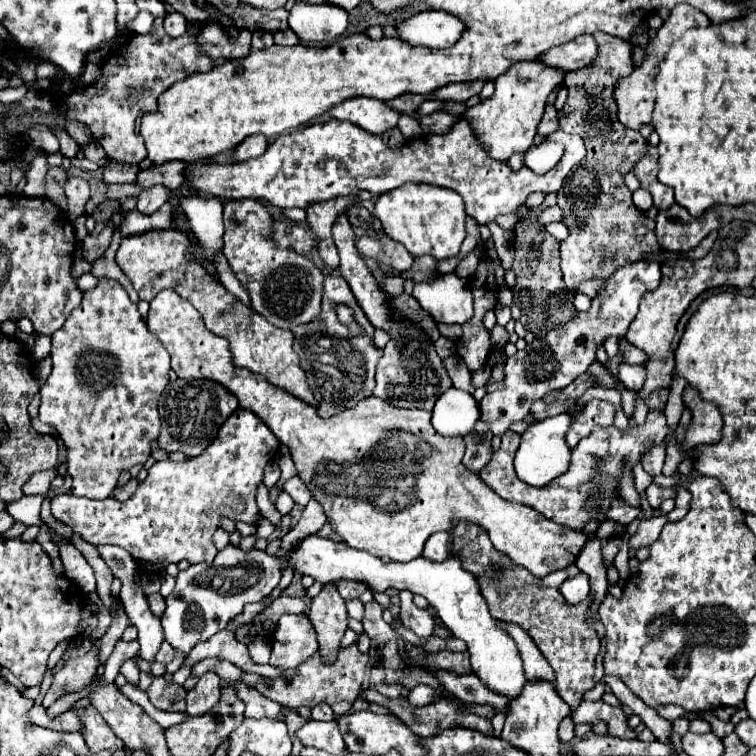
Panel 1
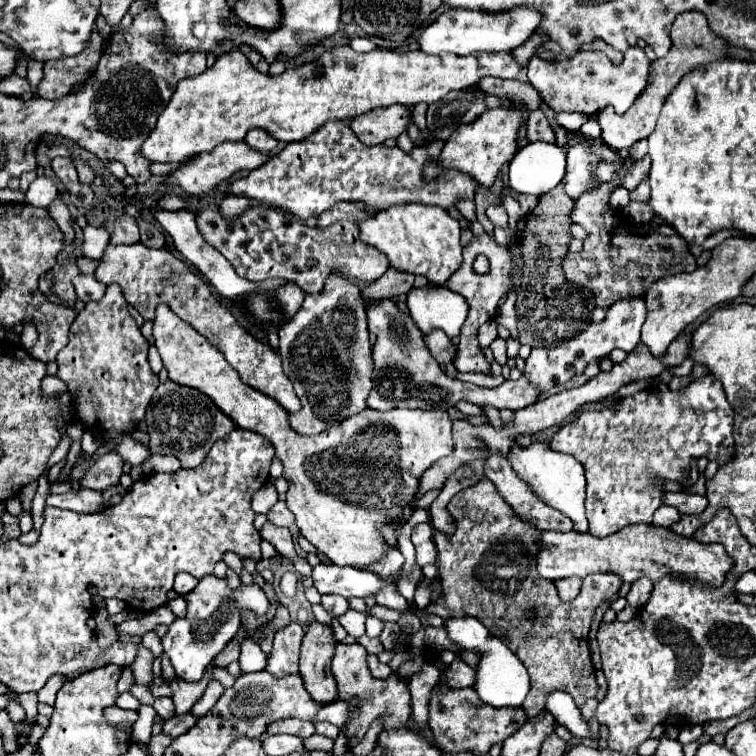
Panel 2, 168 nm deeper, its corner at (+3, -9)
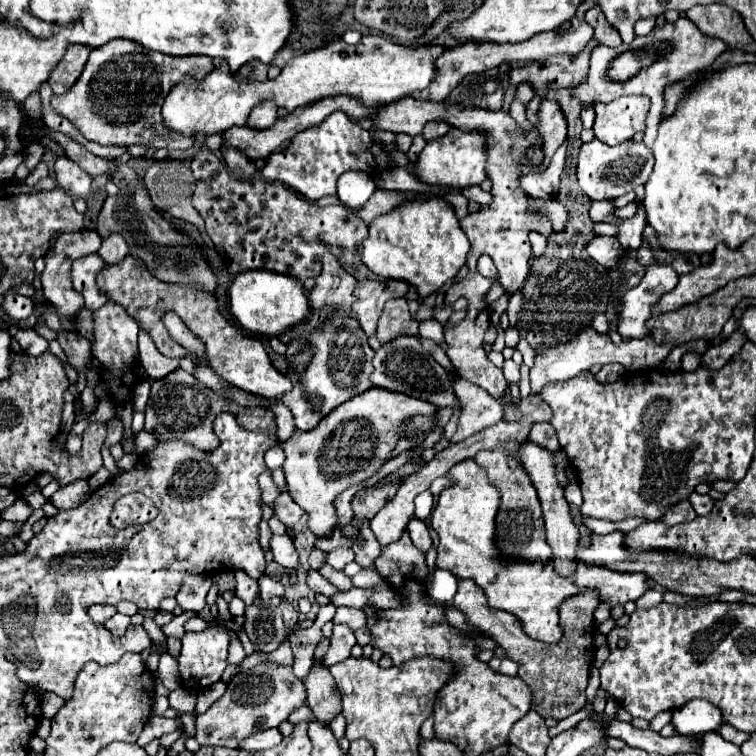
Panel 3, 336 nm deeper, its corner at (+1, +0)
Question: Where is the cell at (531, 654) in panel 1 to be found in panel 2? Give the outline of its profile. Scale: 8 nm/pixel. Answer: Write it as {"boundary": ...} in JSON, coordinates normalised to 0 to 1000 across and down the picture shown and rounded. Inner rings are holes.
{"boundary":[[[733,914],[722,925],[722,935],[725,935],[728,946],[733,946],[735,956],[743,959],[743,962],[749,962],[759,975],[786,980],[786,975],[780,970],[780,962],[778,962],[778,954],[770,948],[767,938],[762,935],[759,925],[751,917]]]}

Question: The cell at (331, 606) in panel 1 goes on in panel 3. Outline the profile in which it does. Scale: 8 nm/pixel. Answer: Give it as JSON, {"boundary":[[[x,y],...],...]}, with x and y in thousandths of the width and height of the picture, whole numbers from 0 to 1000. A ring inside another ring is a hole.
{"boundary":[[[415,873],[407,894],[402,897],[407,913],[407,934],[415,942],[415,950],[434,958],[444,944],[450,944],[450,913],[426,873]]]}

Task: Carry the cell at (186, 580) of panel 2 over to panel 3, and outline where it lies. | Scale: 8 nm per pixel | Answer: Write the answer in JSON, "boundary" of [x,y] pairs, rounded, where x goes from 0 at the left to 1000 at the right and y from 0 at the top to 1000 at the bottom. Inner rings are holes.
{"boundary":[[[246,759],[233,786],[235,802],[246,810],[265,810],[272,802],[272,786],[280,775],[280,767],[272,759]]]}

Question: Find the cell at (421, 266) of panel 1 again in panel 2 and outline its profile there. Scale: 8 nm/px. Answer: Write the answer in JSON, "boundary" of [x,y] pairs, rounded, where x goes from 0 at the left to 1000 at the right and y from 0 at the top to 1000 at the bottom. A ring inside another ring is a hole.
{"boundary":[[[513,356],[511,364],[505,364],[497,374],[479,382],[481,401],[489,403],[489,401],[521,396],[526,390],[537,390],[542,385],[545,374],[548,374],[548,364],[540,364],[540,361],[532,361],[524,356]]]}

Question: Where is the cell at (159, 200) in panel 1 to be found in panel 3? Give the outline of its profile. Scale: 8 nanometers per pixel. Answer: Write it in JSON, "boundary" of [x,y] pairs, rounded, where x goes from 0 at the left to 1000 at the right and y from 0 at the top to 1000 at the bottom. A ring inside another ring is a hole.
{"boundary":[[[146,310],[143,315],[135,317],[135,325],[130,331],[130,336],[135,339],[135,344],[140,349],[159,347],[169,333],[172,333],[172,325],[169,325],[169,320],[164,317],[161,310]]]}

